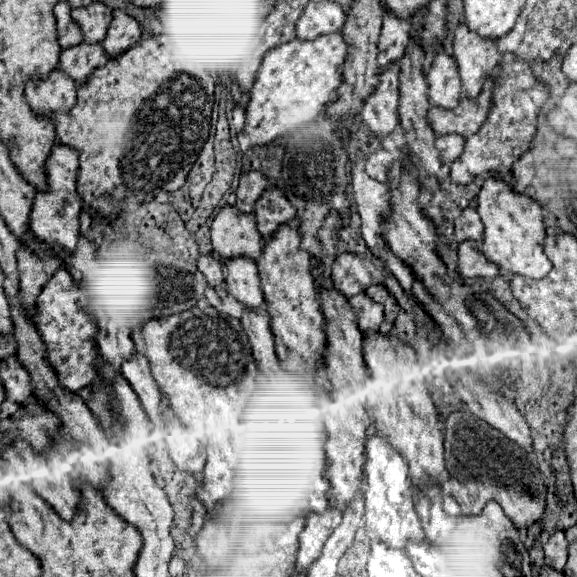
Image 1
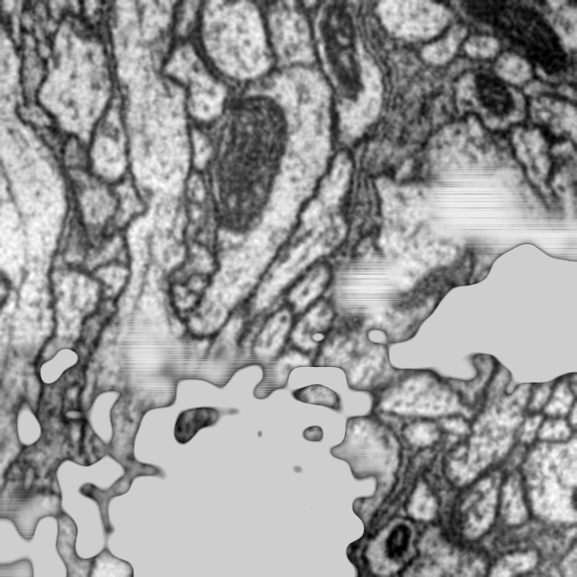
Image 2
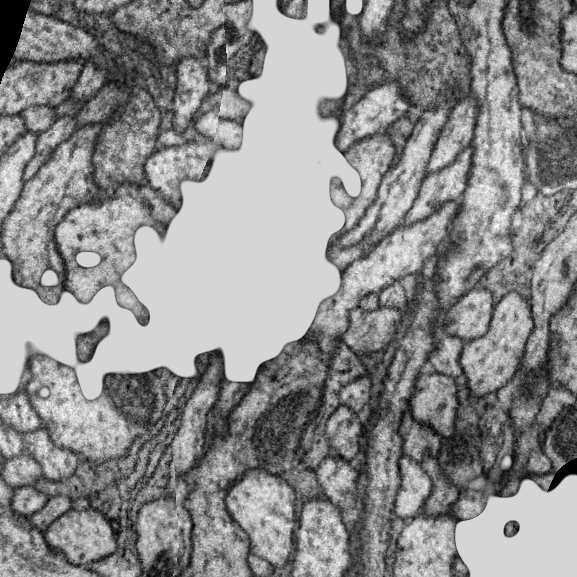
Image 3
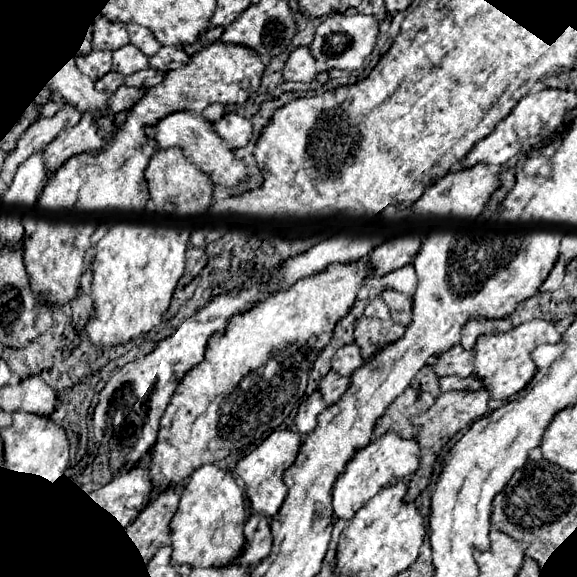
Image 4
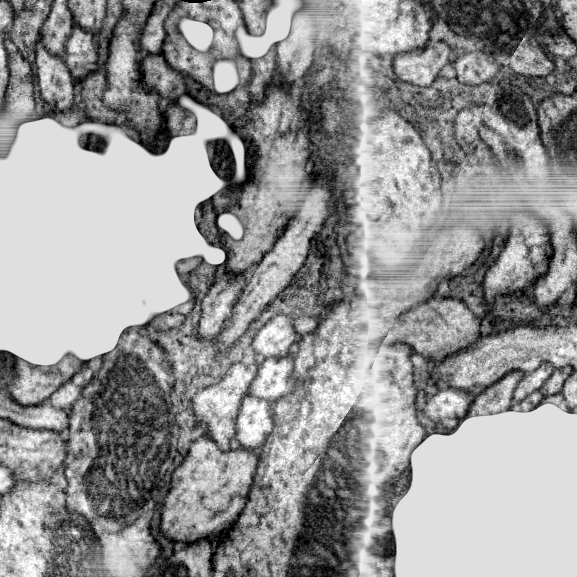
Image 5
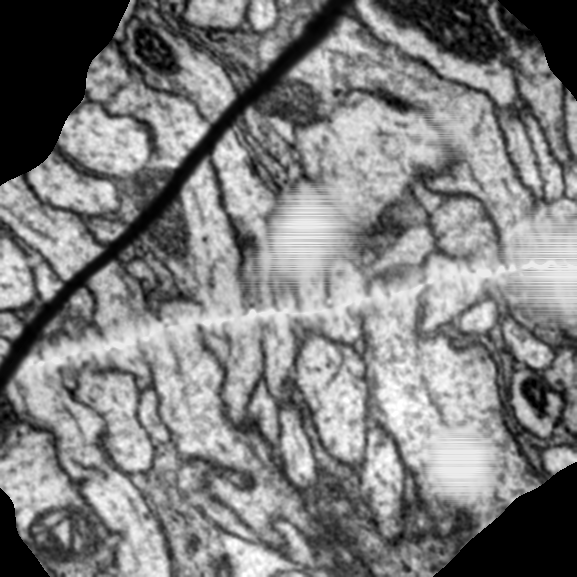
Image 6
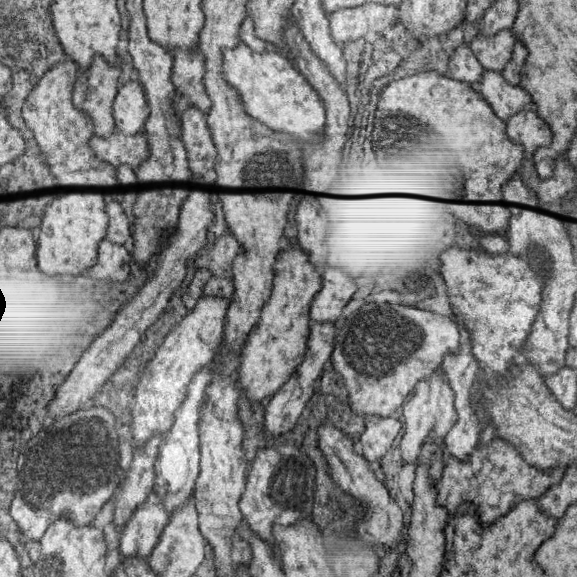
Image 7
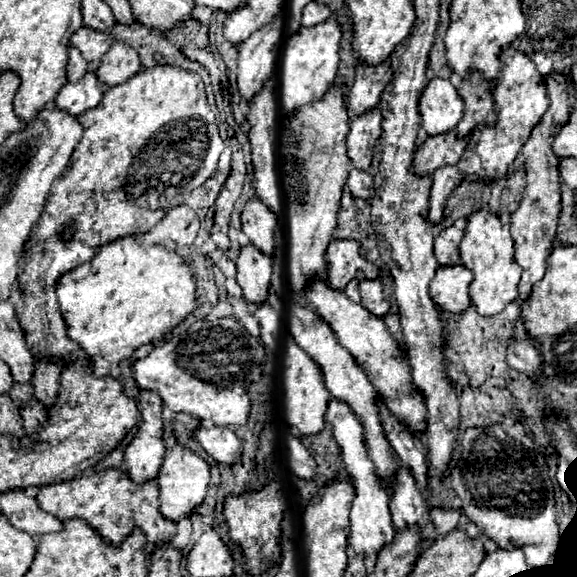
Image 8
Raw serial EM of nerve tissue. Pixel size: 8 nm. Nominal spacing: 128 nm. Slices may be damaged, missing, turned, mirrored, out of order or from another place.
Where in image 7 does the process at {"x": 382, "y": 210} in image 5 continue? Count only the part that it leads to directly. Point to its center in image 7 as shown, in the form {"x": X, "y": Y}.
{"x": 497, "y": 296}

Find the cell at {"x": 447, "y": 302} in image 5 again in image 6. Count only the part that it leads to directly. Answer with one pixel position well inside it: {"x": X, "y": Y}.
{"x": 462, "y": 225}

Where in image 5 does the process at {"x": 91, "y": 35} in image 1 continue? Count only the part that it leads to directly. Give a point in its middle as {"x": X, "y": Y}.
{"x": 525, "y": 60}

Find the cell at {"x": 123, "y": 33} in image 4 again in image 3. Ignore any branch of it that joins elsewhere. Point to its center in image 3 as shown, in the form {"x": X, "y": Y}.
{"x": 6, "y": 129}

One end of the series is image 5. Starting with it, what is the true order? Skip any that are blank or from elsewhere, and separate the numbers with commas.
5, 4, 2, 6, 3, 8, 7, 1

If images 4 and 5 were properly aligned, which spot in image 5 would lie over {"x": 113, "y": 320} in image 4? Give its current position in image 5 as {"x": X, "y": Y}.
{"x": 397, "y": 163}

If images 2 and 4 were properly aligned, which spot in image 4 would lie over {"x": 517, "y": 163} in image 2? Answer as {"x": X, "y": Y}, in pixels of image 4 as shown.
{"x": 20, "y": 249}

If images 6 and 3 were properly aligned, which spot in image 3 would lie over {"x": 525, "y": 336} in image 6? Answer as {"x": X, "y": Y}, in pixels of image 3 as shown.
{"x": 196, "y": 78}

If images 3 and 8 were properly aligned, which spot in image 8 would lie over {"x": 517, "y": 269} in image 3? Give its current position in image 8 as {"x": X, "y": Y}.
{"x": 488, "y": 357}

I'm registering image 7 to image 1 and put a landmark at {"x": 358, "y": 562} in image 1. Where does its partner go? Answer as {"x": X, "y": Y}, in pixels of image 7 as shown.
{"x": 211, "y": 554}

